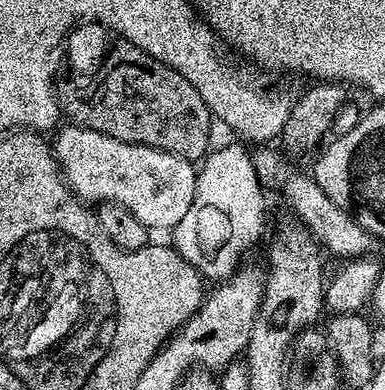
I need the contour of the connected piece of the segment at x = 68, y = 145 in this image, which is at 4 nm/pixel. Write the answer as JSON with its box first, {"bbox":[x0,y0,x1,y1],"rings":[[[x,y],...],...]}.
{"bbox":[54,123,197,231],"rings":[[[73,123],[65,124],[65,129],[57,128],[54,140],[54,156],[60,165],[60,175],[75,197],[85,203],[103,203],[113,201],[115,205],[126,207],[138,223],[142,223],[149,231],[165,229],[171,231],[181,222],[182,215],[189,210],[195,193],[197,166],[173,153],[155,149],[149,145],[126,143],[122,139],[114,139],[105,133]]]}

